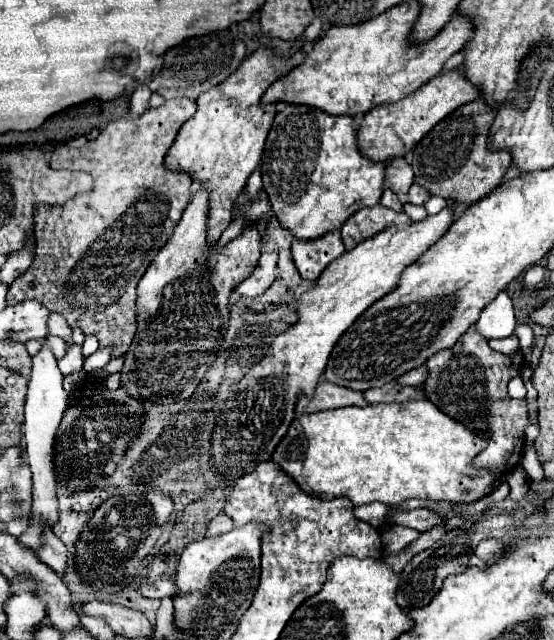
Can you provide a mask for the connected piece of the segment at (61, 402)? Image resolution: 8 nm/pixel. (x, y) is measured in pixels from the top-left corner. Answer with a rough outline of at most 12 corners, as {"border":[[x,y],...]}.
{"border":[[48,344],[32,356],[24,444],[32,516],[58,518],[54,436],[68,406]]}

